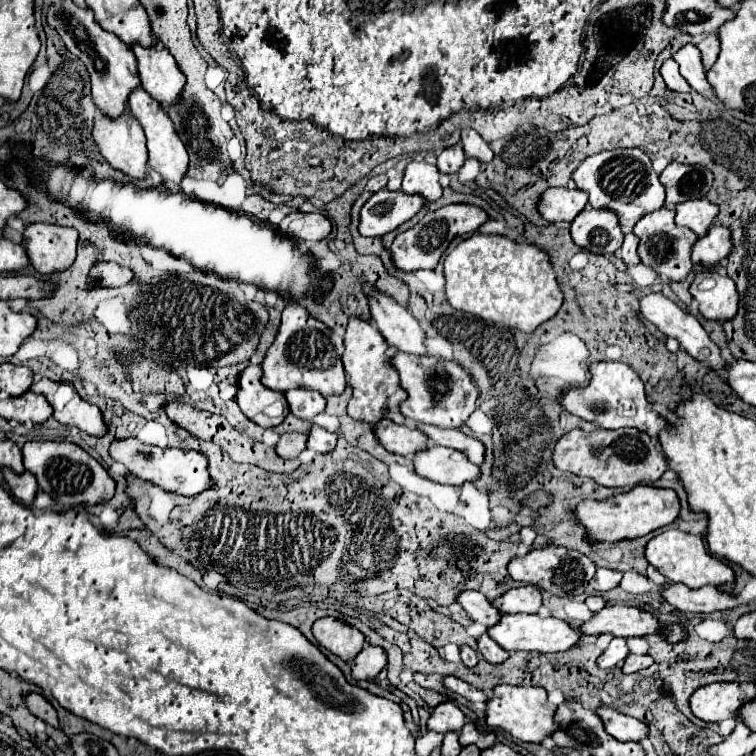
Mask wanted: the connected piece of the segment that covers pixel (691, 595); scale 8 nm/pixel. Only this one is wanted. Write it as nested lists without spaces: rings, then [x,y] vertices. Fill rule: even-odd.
[[[668,584],[666,590],[662,592],[668,604],[678,608],[680,612],[716,612],[716,610],[728,610],[738,606],[738,598],[734,594],[722,592],[720,588],[714,586],[704,586],[704,588],[688,588],[684,584]]]

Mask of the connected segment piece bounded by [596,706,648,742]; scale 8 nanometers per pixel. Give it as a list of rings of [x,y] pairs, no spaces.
[[[600,706],[596,710],[596,714],[602,718],[604,722],[604,728],[610,736],[614,736],[616,740],[634,740],[634,742],[640,742],[642,738],[648,736],[648,726],[636,718],[630,718],[610,706]]]

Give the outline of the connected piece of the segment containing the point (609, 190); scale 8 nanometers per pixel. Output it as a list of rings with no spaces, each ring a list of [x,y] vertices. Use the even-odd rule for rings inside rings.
[[[618,148],[594,154],[576,168],[572,178],[576,188],[590,194],[590,206],[614,210],[624,230],[630,230],[644,214],[654,212],[664,204],[664,188],[658,174],[652,170],[650,158],[640,148]]]

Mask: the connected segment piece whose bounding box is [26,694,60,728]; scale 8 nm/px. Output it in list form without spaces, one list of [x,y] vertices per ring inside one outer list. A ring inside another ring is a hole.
[[[30,694],[30,696],[26,696],[26,706],[30,708],[30,712],[36,716],[36,718],[40,718],[40,720],[44,720],[46,724],[50,724],[50,726],[58,726],[60,728],[60,724],[58,724],[58,714],[56,714],[56,710],[54,710],[54,706],[44,698],[44,696],[40,696],[40,694]]]

